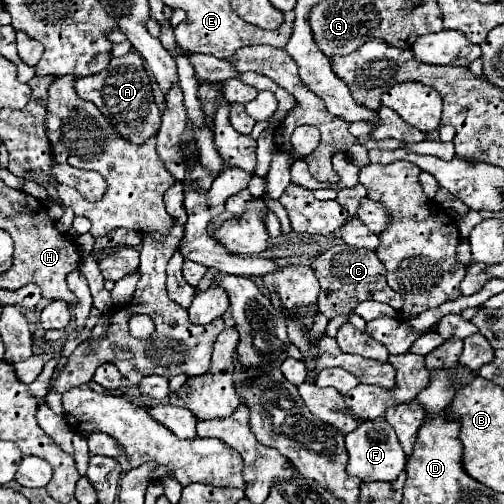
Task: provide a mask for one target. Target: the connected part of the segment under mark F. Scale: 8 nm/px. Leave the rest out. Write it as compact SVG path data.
M386 419L382 421L362 421L354 431L346 435L348 449L348 473L360 477L362 481L392 481L396 479L406 465L406 453Z

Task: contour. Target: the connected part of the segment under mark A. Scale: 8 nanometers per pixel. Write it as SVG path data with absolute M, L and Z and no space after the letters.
M132 51L124 57L110 59L110 65L104 71L100 71L98 75L92 75L92 77L76 79L74 87L82 99L92 101L100 109L100 113L110 121L110 125L114 127L118 137L122 137L134 145L142 145L158 133L162 115L154 103L150 79L146 75L146 69L144 69L138 53Z

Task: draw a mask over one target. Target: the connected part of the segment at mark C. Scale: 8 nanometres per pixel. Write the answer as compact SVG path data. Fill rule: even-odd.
M334 245L326 253L314 259L312 269L320 281L320 297L318 297L318 307L320 313L328 319L336 315L348 315L356 309L358 303L362 301L380 301L396 311L402 309L402 297L388 287L386 277L384 277L384 265L376 257L374 251L368 249L352 249L348 245Z

